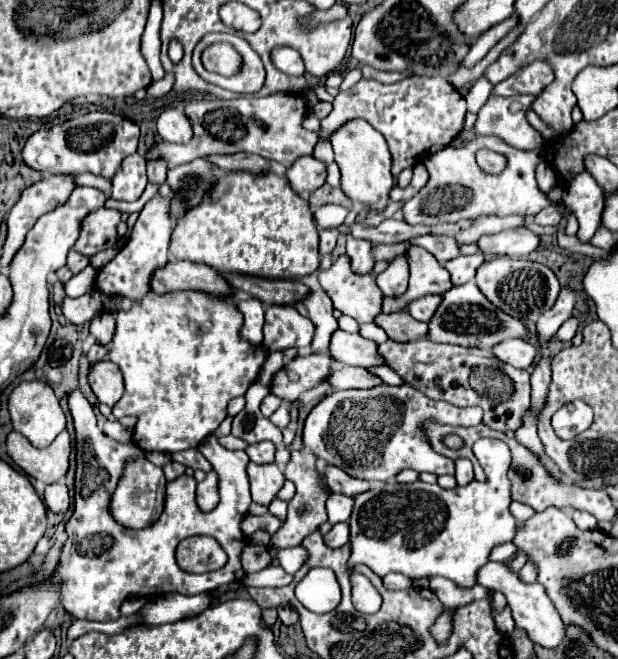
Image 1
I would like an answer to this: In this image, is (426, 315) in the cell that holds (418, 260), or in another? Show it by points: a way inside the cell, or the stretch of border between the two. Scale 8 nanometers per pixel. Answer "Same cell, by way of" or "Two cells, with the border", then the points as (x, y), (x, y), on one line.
Two cells, with the border (410, 303), (410, 301), (415, 301), (419, 298), (428, 295), (442, 295)

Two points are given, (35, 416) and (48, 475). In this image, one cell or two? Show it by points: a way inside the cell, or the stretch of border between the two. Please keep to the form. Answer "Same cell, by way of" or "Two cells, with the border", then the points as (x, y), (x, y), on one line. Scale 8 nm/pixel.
Two cells, with the border (13, 430), (26, 436), (27, 440), (38, 449), (49, 447), (55, 441), (55, 438), (66, 430)

